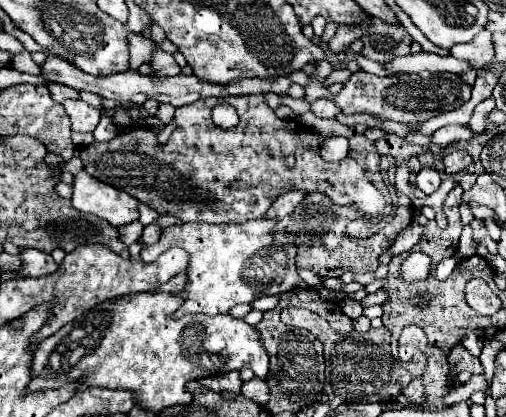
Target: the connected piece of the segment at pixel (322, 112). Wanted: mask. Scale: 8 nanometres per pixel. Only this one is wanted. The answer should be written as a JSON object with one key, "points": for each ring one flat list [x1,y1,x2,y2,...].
{"points":[[321,98,321,100,315,100,311,104,311,110,315,112,315,116,319,118,335,118,339,114,337,110,337,104,333,100,327,100,327,98]]}

